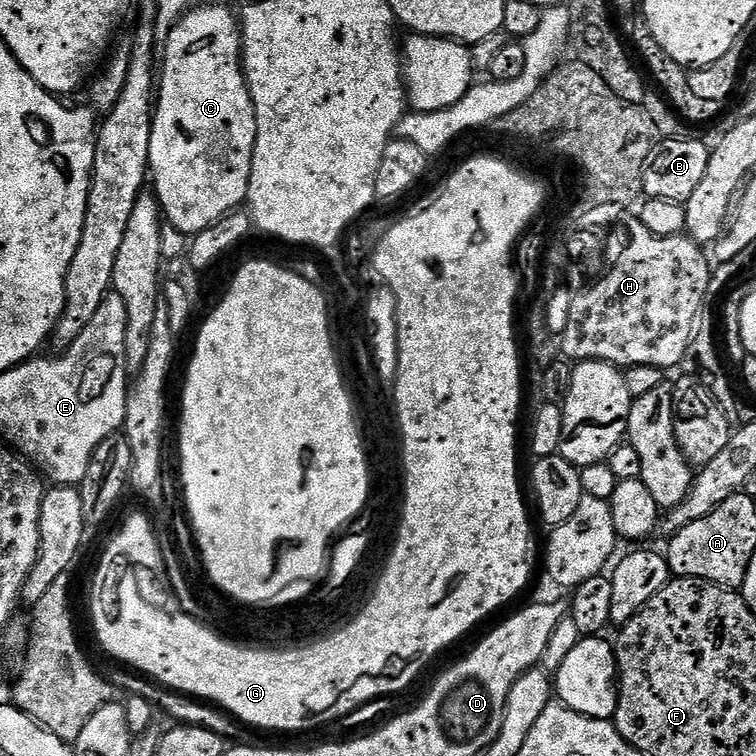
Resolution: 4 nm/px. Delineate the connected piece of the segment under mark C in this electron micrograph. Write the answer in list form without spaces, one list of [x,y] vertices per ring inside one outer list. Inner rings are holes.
[[[220,4],[193,7],[167,36],[168,41],[162,44],[162,75],[152,117],[148,167],[163,219],[180,232],[197,234],[219,224],[247,201],[256,145],[256,107],[244,76],[242,25],[235,11]]]

